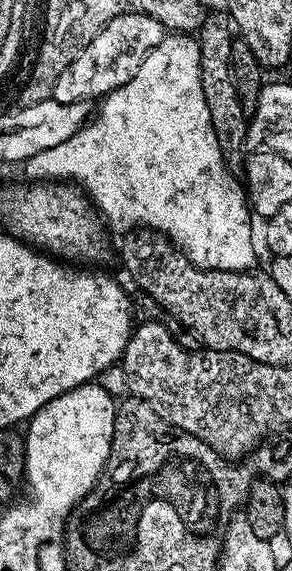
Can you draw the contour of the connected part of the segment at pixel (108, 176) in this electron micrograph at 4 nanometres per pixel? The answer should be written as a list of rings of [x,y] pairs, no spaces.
[[[177,32],[164,36],[163,42],[157,47],[153,47],[153,51],[149,51],[145,55],[145,59],[141,63],[141,67],[137,67],[133,79],[129,79],[129,83],[108,93],[98,102],[99,109],[97,105],[97,112],[90,118],[88,124],[73,135],[69,135],[69,139],[65,139],[65,143],[57,143],[57,147],[49,147],[49,151],[41,151],[41,155],[33,155],[27,161],[22,162],[21,169],[27,176],[24,178],[35,183],[74,183],[78,185],[93,202],[100,218],[110,228],[112,225],[115,229],[123,229],[122,231],[130,231],[136,227],[155,229],[157,232],[165,234],[197,267],[242,273],[250,270],[254,266],[251,264],[255,261],[255,245],[251,242],[252,214],[249,212],[249,205],[245,200],[244,186],[240,182],[239,185],[235,182],[231,175],[232,170],[223,160],[221,147],[217,147],[217,135],[213,135],[213,123],[209,120],[209,106],[205,104],[205,91],[201,91],[200,59],[199,43],[194,36]]]

